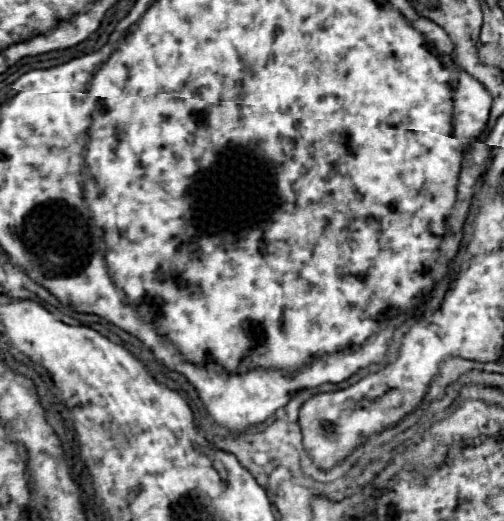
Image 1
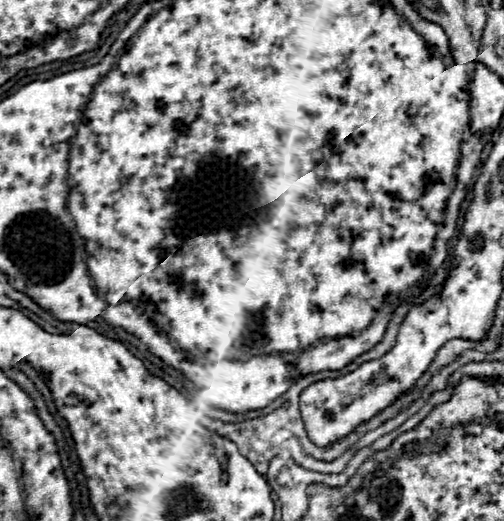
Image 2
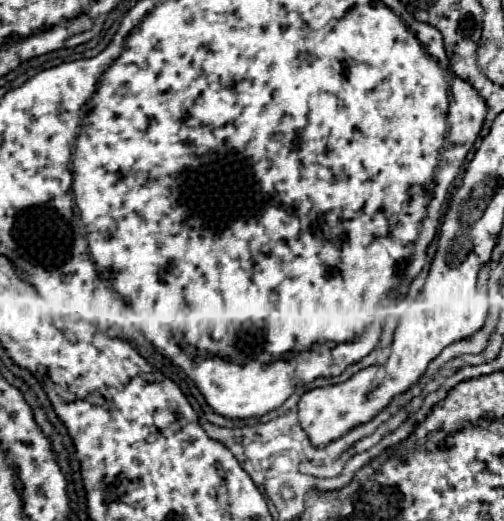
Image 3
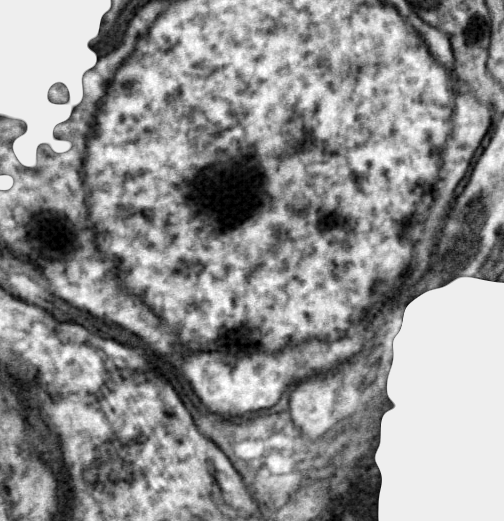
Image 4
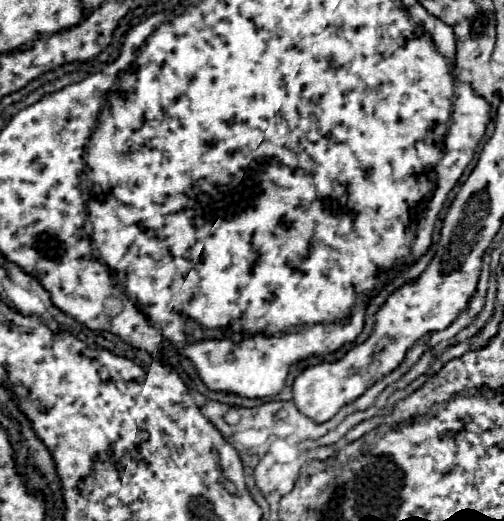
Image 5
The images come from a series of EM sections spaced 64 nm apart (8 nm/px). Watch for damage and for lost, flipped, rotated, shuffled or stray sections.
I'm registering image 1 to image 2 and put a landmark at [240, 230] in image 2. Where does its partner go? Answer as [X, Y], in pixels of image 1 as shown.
[242, 231]

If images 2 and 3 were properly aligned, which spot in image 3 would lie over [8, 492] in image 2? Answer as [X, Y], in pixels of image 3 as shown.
[10, 492]

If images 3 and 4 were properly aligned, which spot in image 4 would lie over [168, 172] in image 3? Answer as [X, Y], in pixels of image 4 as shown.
[176, 172]

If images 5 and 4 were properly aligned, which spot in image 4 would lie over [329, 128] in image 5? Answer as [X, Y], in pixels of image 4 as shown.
[324, 139]

